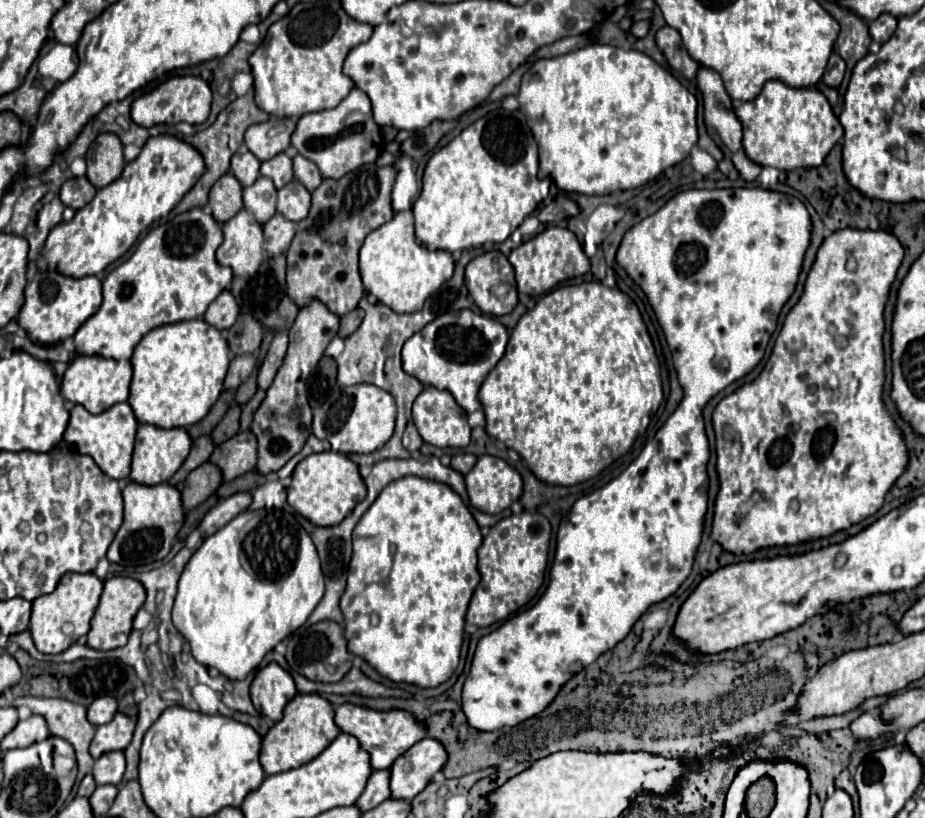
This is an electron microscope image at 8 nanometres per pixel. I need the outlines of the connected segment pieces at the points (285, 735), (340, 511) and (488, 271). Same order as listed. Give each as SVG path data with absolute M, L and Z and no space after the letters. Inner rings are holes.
M298 693L284 709L282 721L278 721L262 741L260 763L268 775L296 769L314 757L318 757L336 737L340 729L336 729L334 707L330 701L320 697L318 693Z
M334 451L314 453L302 459L296 465L292 473L292 483L288 487L288 503L310 523L322 527L338 525L364 497L366 487L358 473L358 465L352 463L346 455Z
M488 251L466 265L466 287L474 303L494 317L510 313L518 303L514 269L500 251Z

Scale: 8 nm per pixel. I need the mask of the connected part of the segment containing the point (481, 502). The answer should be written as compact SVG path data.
M482 455L466 475L470 503L484 513L502 513L522 497L522 477L500 457Z

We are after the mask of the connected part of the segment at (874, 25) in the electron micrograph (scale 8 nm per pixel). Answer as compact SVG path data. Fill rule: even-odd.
M882 13L878 19L870 21L870 35L876 43L886 43L896 31L896 25L898 25L898 19L894 15Z

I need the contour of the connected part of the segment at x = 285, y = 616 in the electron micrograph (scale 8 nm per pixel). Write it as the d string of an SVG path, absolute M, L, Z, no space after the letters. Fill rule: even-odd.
M244 511L206 537L180 575L172 623L190 643L192 655L206 667L216 667L228 679L244 679L264 655L306 623L324 597L324 575L316 547L306 529L284 511Z

